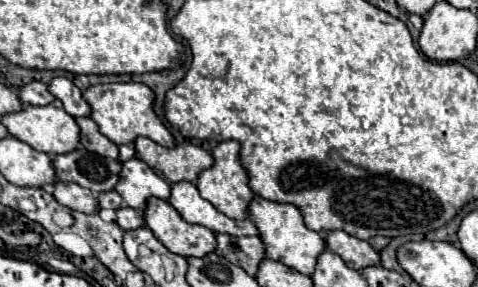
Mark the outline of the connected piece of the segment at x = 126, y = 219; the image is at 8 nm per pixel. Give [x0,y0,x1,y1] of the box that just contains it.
[116,207,142,231]

